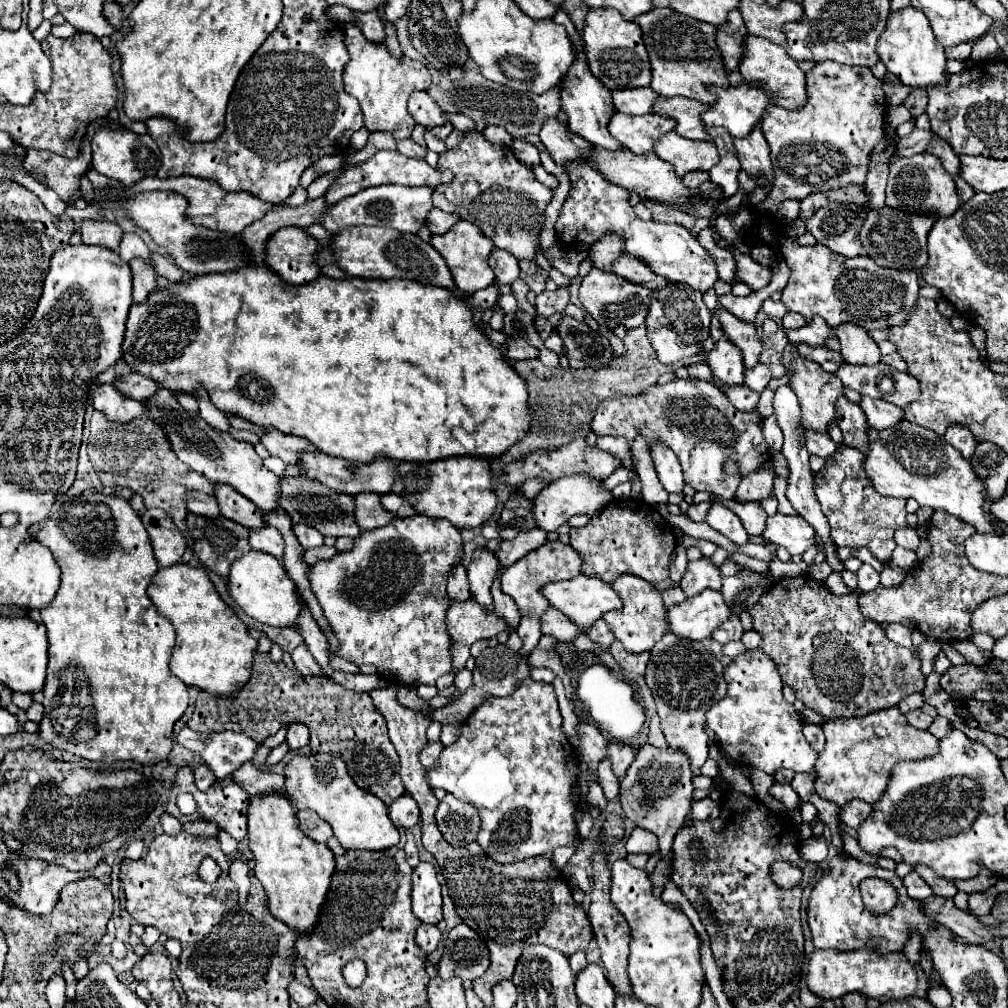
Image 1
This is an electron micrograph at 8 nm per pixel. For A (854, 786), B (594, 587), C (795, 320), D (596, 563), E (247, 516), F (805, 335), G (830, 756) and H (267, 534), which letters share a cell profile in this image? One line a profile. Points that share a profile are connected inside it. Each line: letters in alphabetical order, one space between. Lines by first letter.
A G
B
C
D
E
F
H

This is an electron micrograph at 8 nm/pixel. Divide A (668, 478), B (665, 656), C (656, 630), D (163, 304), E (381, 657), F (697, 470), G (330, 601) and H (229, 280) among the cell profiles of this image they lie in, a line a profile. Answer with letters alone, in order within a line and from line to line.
A
B
C
D H
E G
F

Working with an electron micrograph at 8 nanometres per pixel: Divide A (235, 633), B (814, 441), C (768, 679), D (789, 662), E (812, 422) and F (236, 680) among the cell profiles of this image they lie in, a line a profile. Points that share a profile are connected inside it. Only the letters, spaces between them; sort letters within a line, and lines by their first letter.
A F
B
C
D
E

